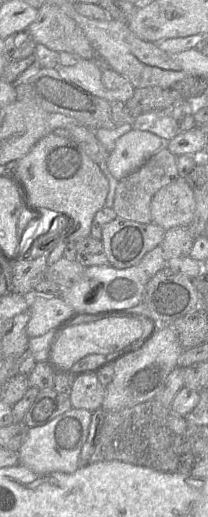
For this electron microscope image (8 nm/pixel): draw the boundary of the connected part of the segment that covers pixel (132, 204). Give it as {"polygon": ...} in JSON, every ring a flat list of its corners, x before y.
{"polygon":[[165,146,155,152,141,167,118,181,112,209,119,218,151,223,150,205,154,195,164,186,180,180,177,157]]}

